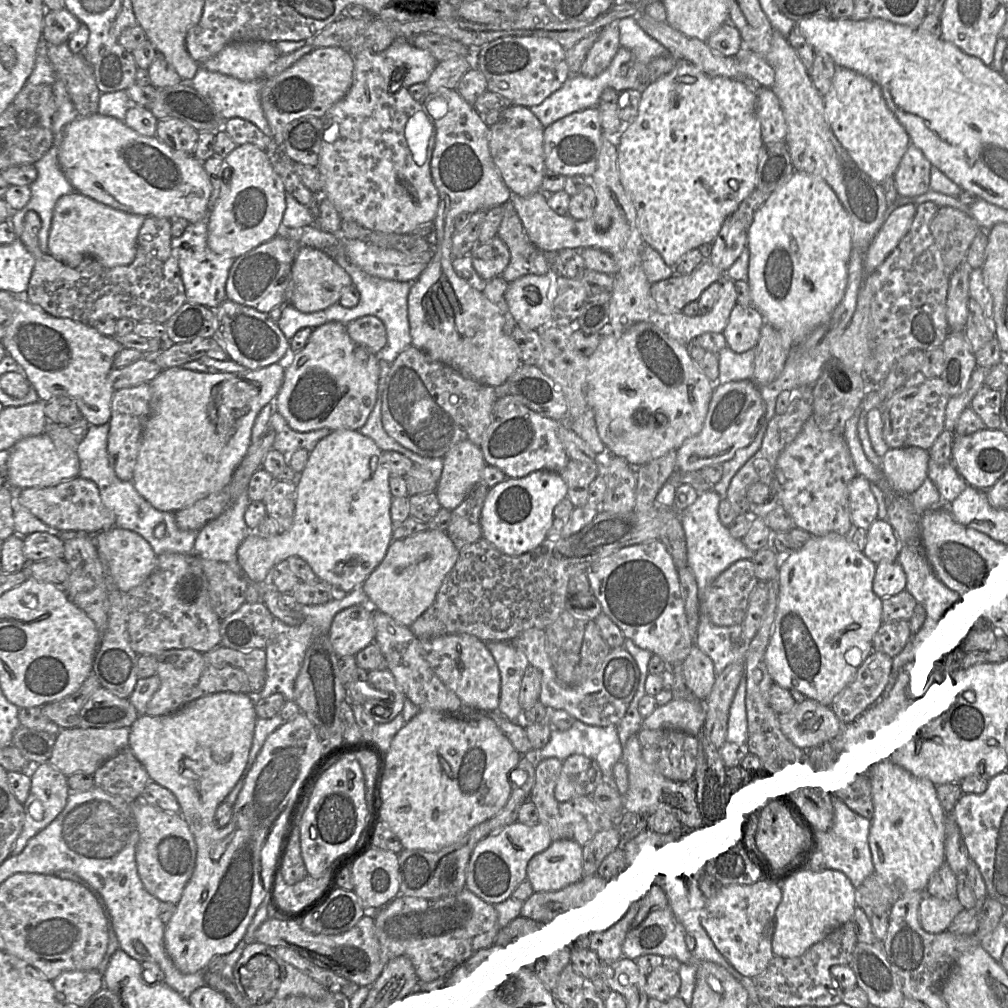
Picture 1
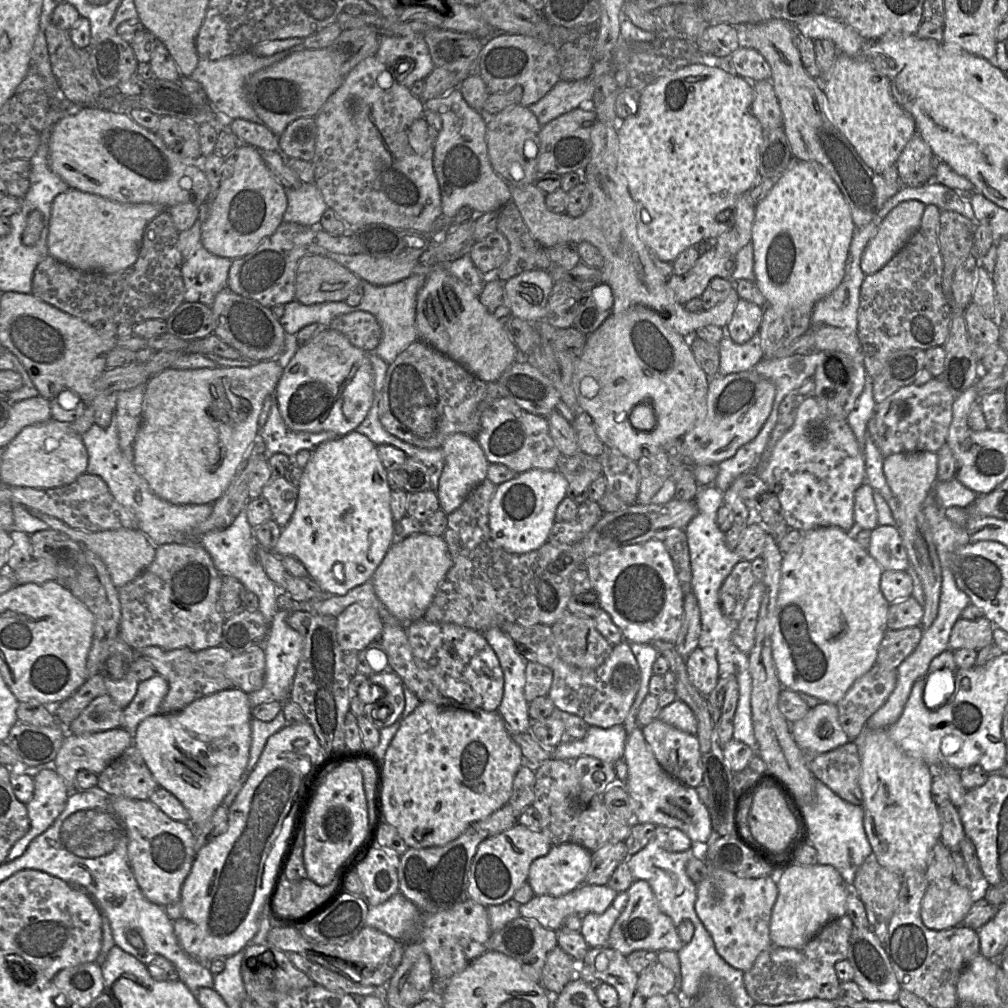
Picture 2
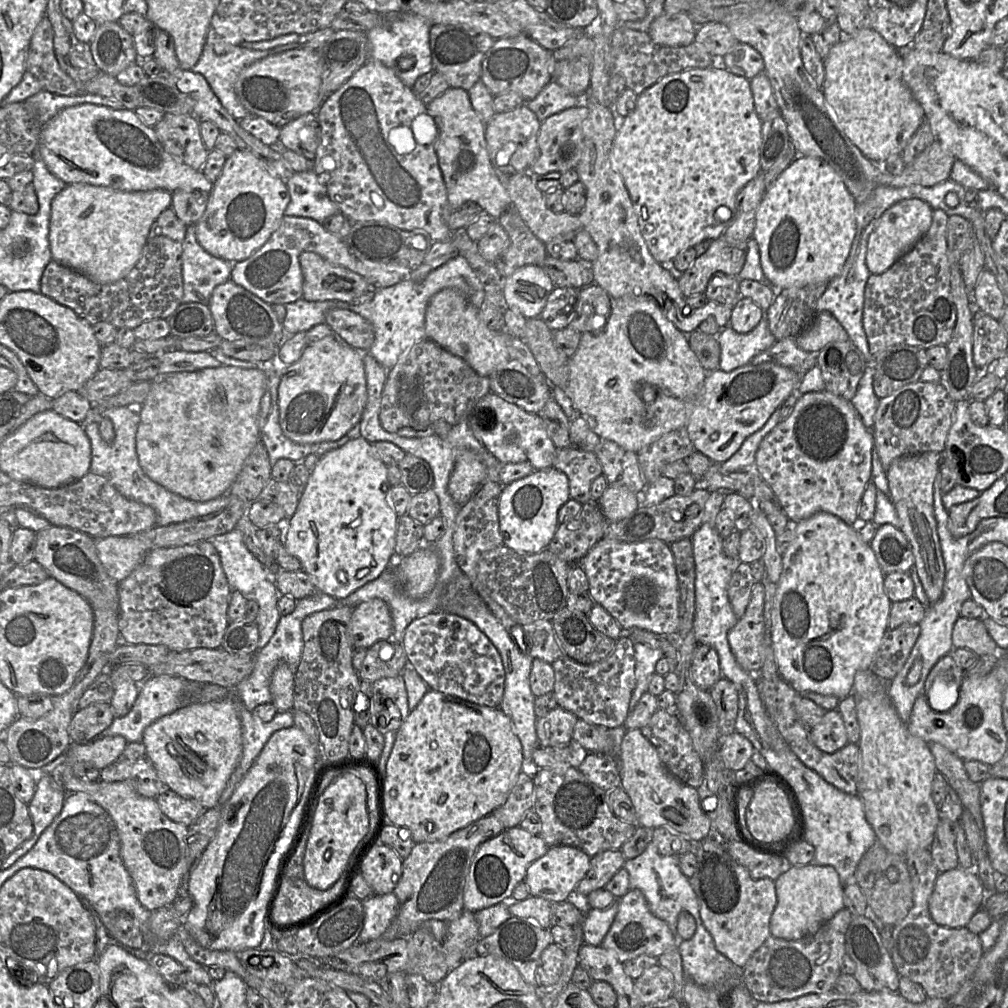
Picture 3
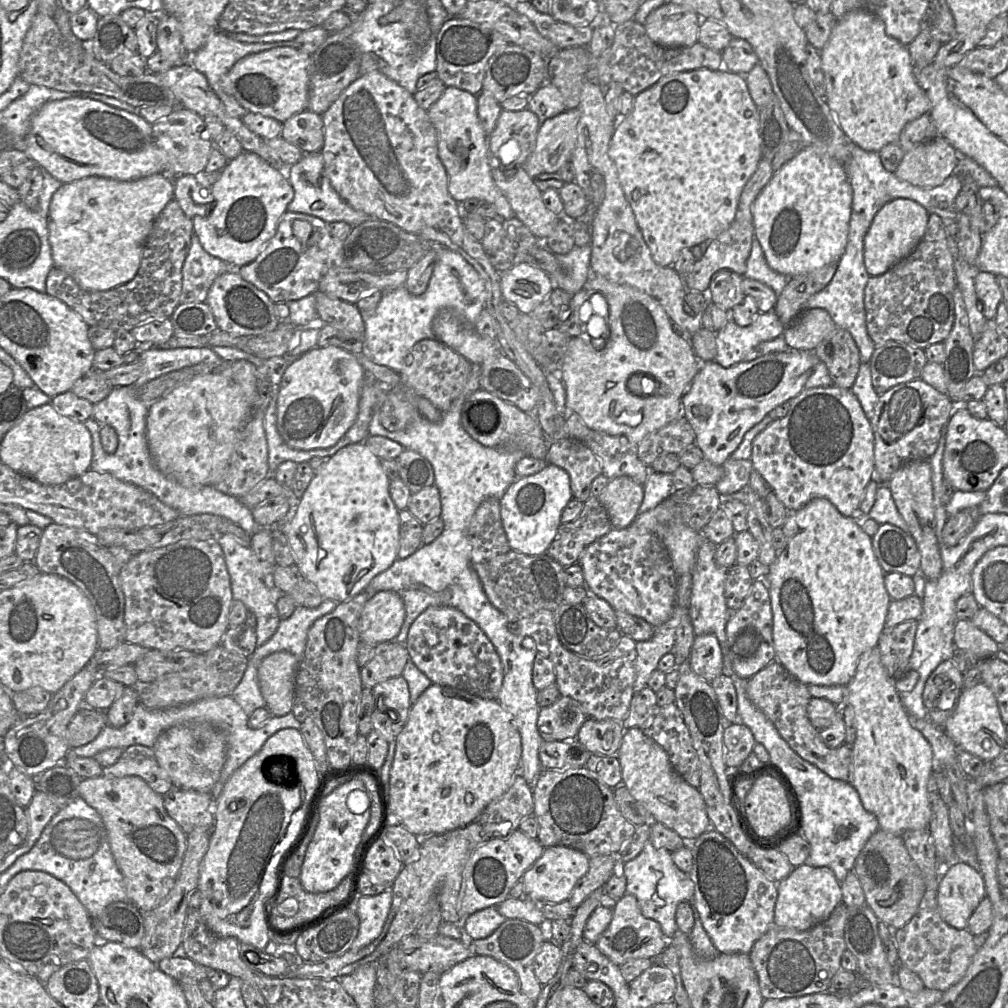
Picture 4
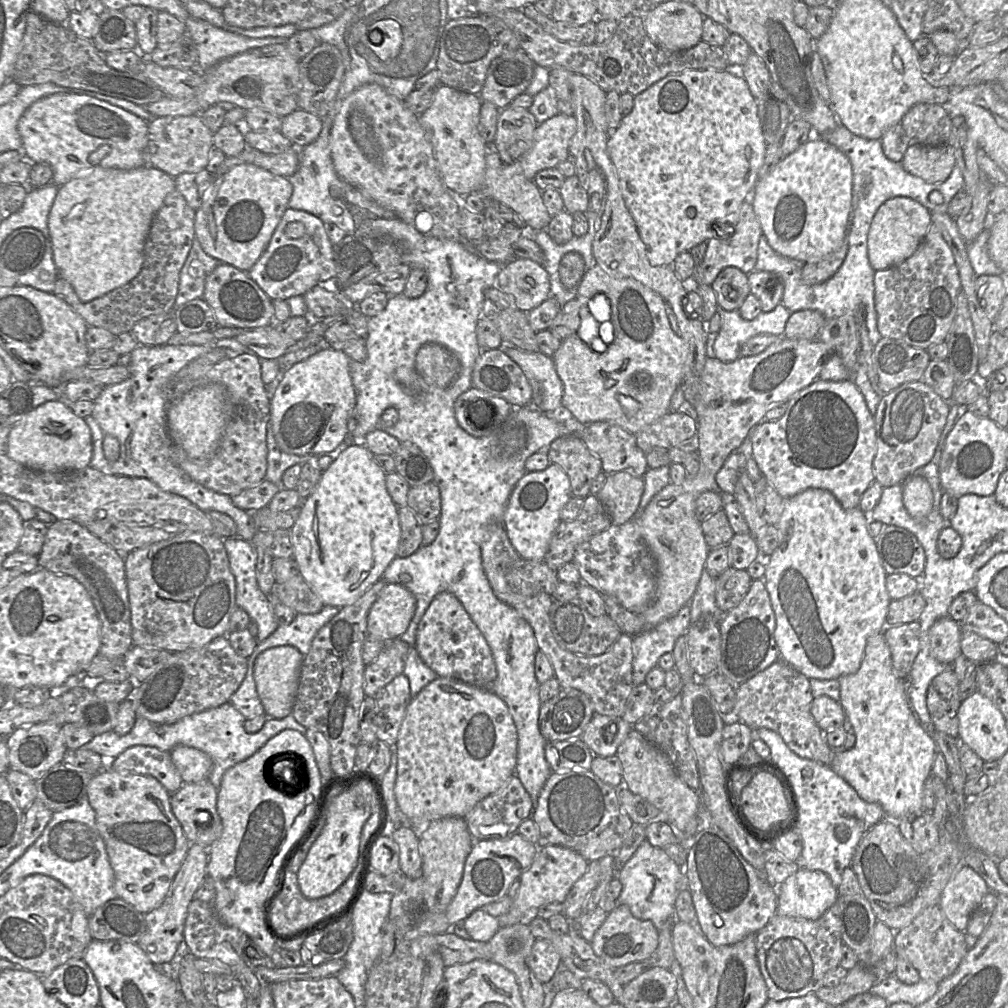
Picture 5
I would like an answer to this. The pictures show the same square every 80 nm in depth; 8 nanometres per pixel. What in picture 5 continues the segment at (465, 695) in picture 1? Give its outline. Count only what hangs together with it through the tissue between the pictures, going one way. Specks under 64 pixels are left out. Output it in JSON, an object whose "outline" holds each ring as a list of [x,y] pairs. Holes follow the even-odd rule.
{"outline":[[[447,591],[438,593],[422,616],[414,643],[424,663],[440,677],[451,677],[467,684],[490,689],[497,677],[496,664],[491,649],[457,599]]]}

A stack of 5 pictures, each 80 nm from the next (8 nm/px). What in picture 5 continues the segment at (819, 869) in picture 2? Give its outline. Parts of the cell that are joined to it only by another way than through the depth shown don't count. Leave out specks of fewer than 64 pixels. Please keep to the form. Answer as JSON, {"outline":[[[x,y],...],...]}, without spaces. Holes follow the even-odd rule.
{"outline":[[[799,868],[776,888],[776,913],[794,918],[816,920],[838,899],[837,888],[820,870]]]}

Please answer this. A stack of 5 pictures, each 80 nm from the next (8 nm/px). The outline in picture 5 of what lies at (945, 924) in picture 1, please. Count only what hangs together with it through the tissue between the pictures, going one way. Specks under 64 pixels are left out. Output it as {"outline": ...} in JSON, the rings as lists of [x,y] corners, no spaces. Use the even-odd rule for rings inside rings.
{"outline":[[[962,865],[944,887],[939,907],[948,921],[964,932],[974,909],[990,891],[982,877],[967,865]]]}

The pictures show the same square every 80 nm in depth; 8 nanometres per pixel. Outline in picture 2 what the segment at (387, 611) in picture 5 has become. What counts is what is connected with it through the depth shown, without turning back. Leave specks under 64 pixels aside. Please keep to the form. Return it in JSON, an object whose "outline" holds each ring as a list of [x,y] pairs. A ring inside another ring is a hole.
{"outline":[[[355,603],[337,616],[337,639],[344,652],[362,651],[380,638],[383,627],[375,608]]]}

